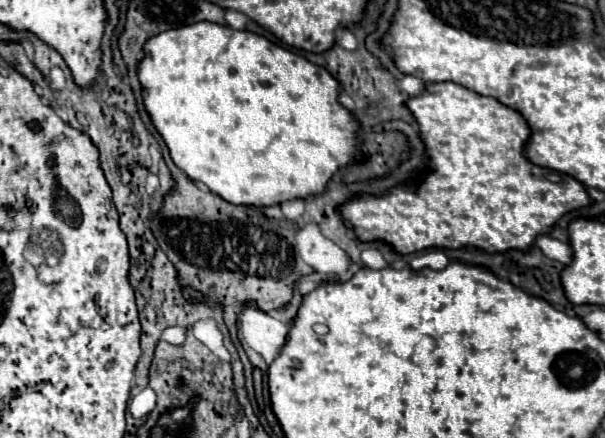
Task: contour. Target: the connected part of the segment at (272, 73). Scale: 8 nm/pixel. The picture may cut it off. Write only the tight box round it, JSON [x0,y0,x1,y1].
[139,22,369,206]

